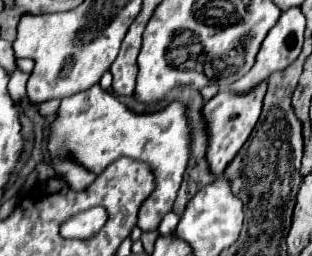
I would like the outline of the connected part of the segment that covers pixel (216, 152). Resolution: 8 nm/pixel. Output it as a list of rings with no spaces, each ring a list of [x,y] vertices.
[[[261,83],[257,89],[253,89],[247,95],[235,95],[231,91],[219,91],[213,99],[209,99],[203,107],[203,117],[207,117],[207,125],[211,125],[211,137],[207,141],[207,163],[211,173],[215,177],[223,175],[227,165],[235,159],[235,153],[245,145],[249,139],[259,115],[261,115],[261,105],[263,105],[263,95],[265,95],[267,83]]]

